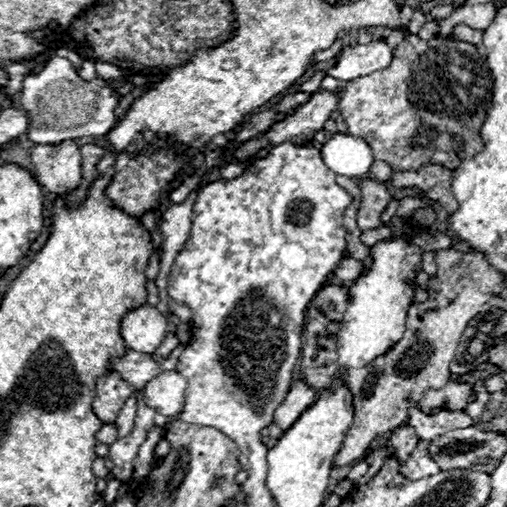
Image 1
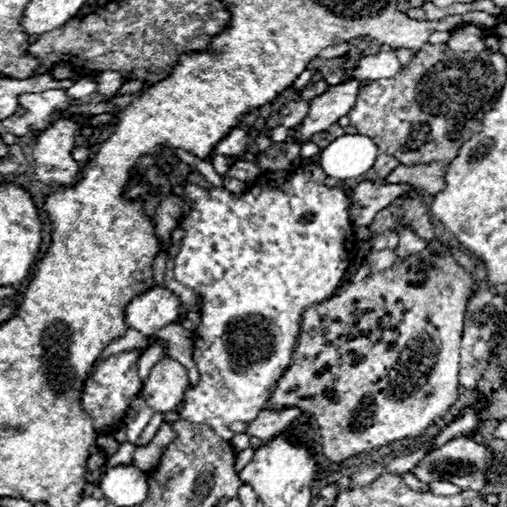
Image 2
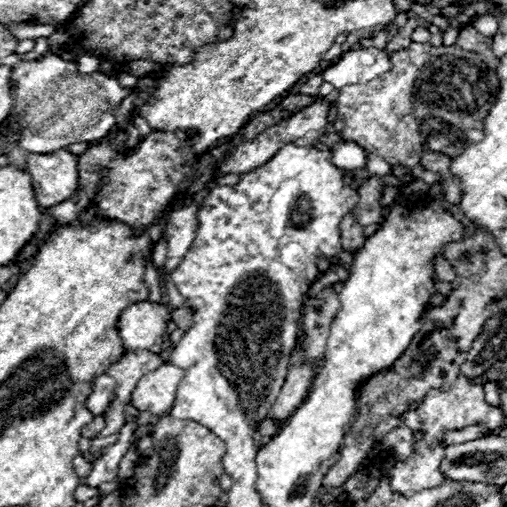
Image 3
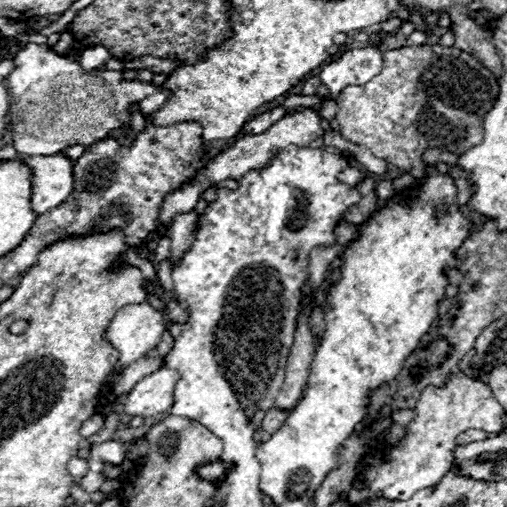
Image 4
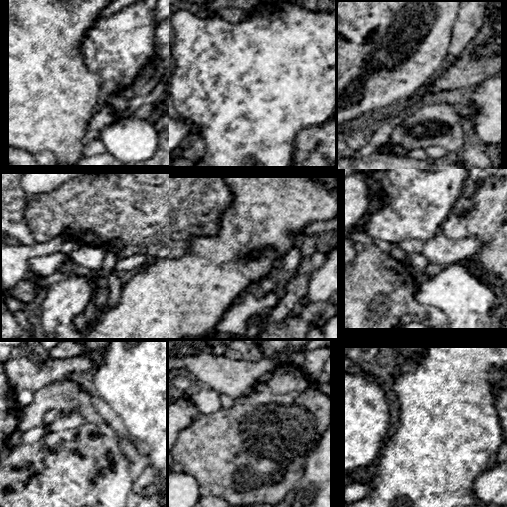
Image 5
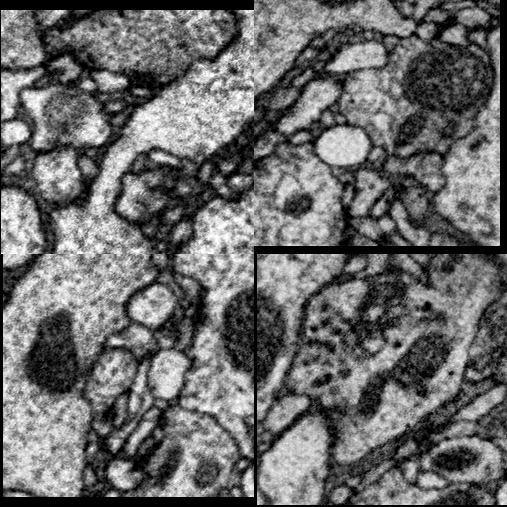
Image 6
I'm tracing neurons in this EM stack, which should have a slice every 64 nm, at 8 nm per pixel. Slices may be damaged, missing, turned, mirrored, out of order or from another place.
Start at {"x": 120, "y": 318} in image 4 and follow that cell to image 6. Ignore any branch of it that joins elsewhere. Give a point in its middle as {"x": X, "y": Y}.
{"x": 156, "y": 306}

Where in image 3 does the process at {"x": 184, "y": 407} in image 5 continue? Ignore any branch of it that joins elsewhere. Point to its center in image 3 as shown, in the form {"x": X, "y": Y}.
{"x": 304, "y": 129}

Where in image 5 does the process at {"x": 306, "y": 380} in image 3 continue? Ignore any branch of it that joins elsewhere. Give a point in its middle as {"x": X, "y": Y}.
{"x": 439, "y": 250}

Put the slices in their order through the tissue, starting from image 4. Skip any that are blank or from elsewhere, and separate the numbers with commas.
4, 3, 1, 6, 2, 5

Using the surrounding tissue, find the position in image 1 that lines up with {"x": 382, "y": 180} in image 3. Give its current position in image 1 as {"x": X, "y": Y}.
{"x": 381, "y": 186}

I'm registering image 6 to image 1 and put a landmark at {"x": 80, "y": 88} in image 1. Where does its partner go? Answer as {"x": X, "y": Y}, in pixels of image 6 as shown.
{"x": 79, "y": 97}

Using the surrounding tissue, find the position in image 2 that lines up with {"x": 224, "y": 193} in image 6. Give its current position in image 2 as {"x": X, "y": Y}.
{"x": 227, "y": 183}

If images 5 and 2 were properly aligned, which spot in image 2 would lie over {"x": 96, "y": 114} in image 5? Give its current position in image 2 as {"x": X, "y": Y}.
{"x": 90, "y": 457}

